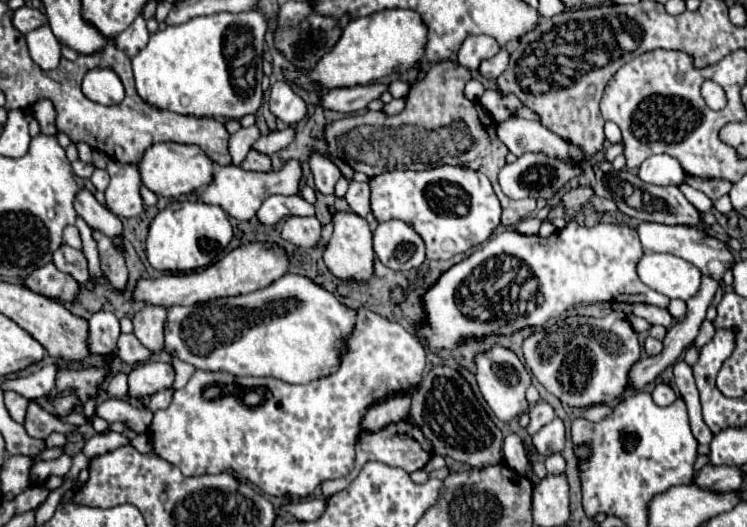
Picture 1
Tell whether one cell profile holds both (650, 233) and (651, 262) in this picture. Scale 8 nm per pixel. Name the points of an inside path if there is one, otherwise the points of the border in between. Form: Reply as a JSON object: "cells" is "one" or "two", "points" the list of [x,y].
{"cells":"two","points":[[644,252],[669,253],[679,256],[679,258],[684,258],[687,262],[691,262],[691,264],[699,268],[702,275]]}

